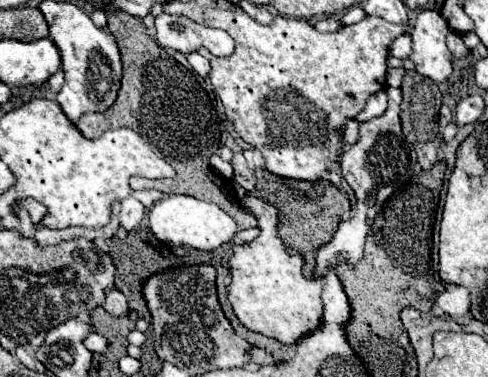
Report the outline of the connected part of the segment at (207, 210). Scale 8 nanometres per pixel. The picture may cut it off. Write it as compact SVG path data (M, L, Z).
M169 195L157 201L149 209L149 229L169 247L195 247L203 251L217 249L219 245L231 241L237 233L235 221L221 207L187 195Z

